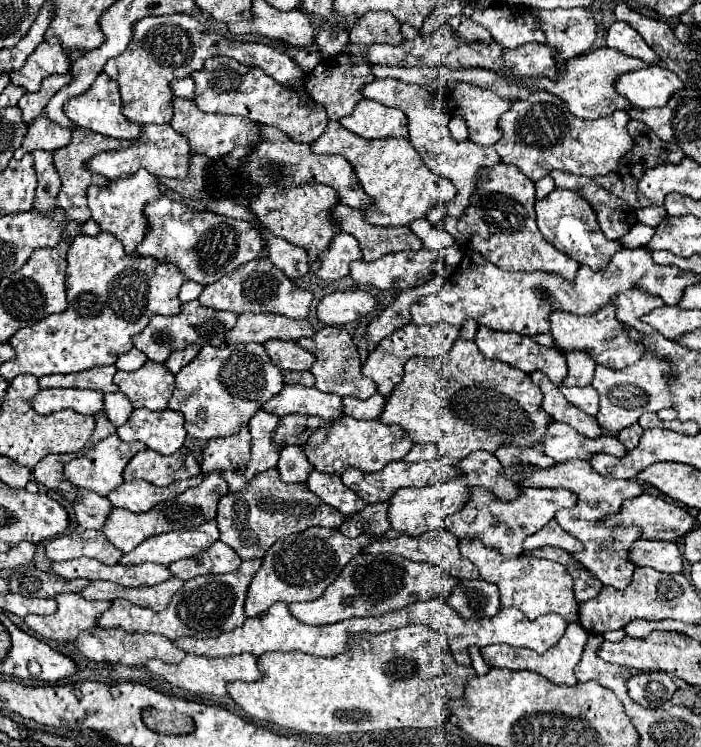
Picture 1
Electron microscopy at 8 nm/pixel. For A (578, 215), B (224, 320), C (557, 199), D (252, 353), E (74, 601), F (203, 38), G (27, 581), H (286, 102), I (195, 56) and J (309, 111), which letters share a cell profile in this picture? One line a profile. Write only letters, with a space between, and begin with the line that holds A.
A C
B
D
E
F I
G
H J

